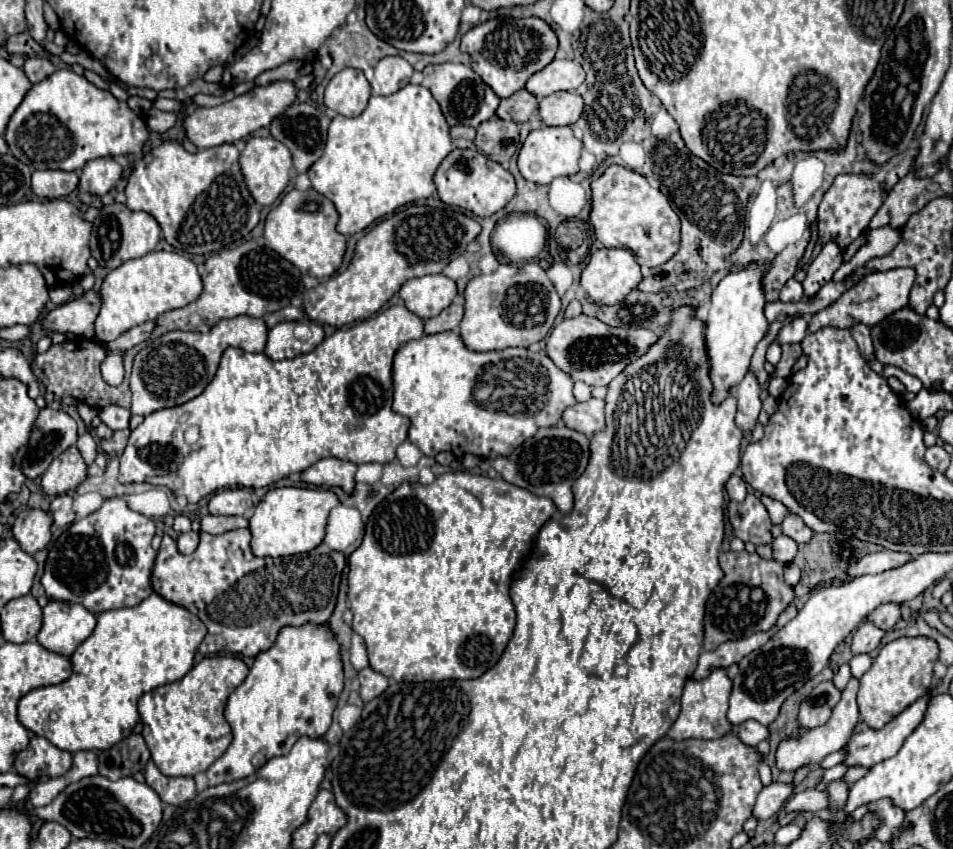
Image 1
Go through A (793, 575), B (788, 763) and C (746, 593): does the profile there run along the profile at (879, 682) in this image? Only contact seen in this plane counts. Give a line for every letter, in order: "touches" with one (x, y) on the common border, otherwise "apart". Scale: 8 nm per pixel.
A: apart
B: touches (856, 701)
C: apart

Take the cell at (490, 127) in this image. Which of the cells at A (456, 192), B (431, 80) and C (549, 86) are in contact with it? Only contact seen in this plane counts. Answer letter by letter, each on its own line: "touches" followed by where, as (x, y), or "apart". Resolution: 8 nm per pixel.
A: touches (488, 157)
B: touches (485, 121)
C: apart

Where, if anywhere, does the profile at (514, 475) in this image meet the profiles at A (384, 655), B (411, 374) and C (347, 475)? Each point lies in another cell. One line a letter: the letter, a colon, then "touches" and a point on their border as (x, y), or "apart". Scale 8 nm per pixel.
A: touches (529, 491)
B: touches (523, 442)
C: apart

